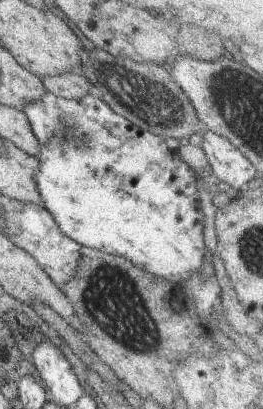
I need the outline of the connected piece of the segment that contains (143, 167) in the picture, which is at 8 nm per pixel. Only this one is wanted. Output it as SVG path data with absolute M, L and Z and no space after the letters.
M48 91L41 100L35 101L34 104L28 104L25 114L29 118L35 137L38 137L39 145L43 145L43 151L39 153L38 157L38 173L35 176L37 189L39 189L39 195L43 199L43 206L51 213L55 223L65 235L74 239L82 247L95 248L108 254L126 257L143 272L167 279L174 285L184 284L193 274L193 271L200 272L207 254L207 247L205 247L203 237L203 227L205 225L203 213L199 209L197 173L193 173L189 169L189 165L181 161L176 151L169 150L164 138L151 130L141 129L125 116L115 113L96 92L83 97L83 99L65 100Z

